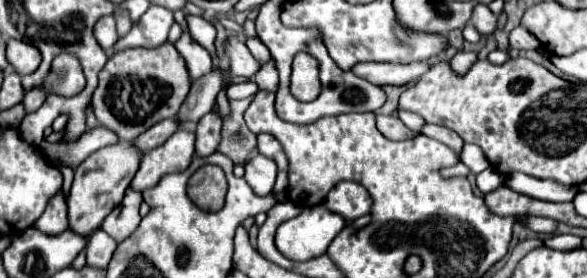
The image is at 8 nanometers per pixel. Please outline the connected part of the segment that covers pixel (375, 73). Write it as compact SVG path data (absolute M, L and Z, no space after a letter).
M356 63L352 73L370 81L372 85L406 85L418 79L422 73L430 69L428 63L410 63L410 65L394 65L394 63Z

